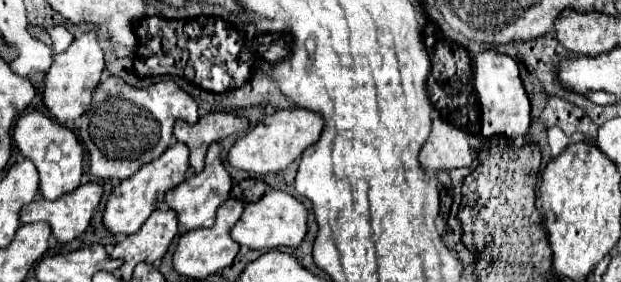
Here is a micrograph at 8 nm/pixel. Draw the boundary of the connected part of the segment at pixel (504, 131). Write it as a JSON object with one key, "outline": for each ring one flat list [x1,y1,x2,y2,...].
{"outline":[[495,51,479,53,475,55,475,63,473,63,473,83,481,103,481,137,493,139,503,135,509,141,517,141,525,137,531,125,531,105,519,77,517,63,503,53,495,53]]}

